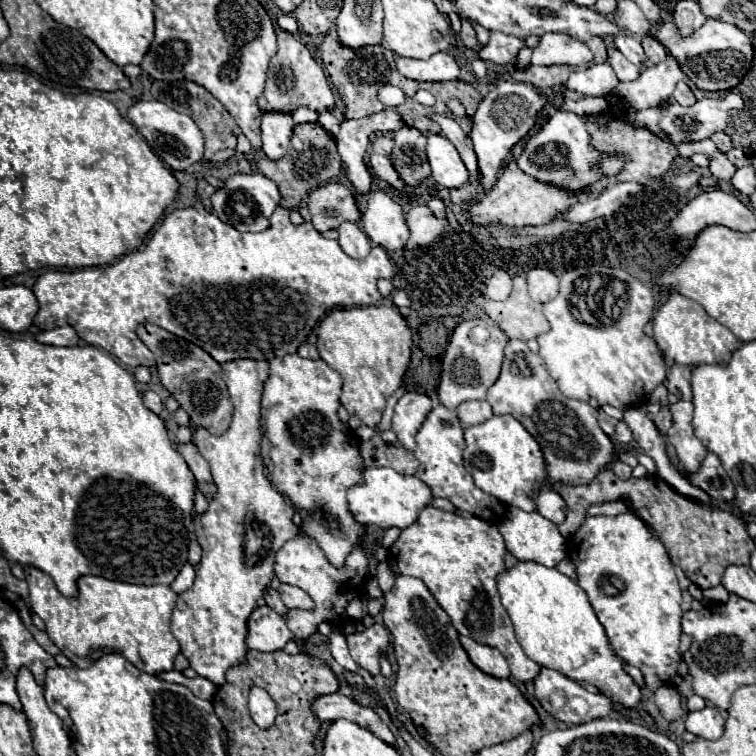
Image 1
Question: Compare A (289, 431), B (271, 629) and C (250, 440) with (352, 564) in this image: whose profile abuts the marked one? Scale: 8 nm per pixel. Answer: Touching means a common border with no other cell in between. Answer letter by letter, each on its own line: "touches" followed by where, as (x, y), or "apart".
A: touches (324, 552)
B: touches (288, 627)
C: touches (278, 550)

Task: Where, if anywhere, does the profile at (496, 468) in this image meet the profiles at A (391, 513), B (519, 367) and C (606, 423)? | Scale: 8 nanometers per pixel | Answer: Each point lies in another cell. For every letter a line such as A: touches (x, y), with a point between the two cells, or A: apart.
A: apart
B: touches (532, 436)
C: apart

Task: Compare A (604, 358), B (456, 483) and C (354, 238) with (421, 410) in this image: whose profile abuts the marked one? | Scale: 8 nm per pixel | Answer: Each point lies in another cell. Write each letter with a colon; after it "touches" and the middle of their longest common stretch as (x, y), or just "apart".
A: apart
B: touches (420, 427)
C: apart

